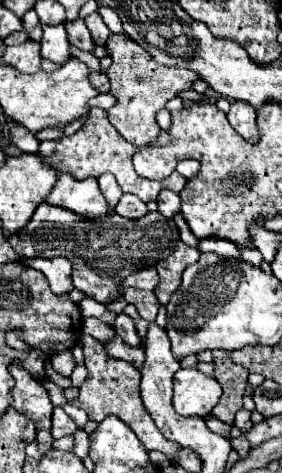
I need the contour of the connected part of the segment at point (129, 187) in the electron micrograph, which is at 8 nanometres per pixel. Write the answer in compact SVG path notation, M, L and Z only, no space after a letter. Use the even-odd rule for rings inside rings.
M92 109L92 115L88 115L86 123L82 129L78 129L74 135L64 135L62 139L56 141L42 141L40 143L40 151L38 157L52 165L56 171L60 173L70 173L76 179L88 179L88 177L100 177L104 173L112 173L118 181L118 185L122 187L124 193L134 193L136 197L140 197L144 203L156 201L158 193L162 189L172 189L176 193L182 191L182 187L188 183L186 177L182 177L178 171L174 171L170 177L166 177L164 181L148 181L136 175L136 171L132 169L132 155L136 153L136 147L132 143L128 143L106 119L106 111L104 109Z

